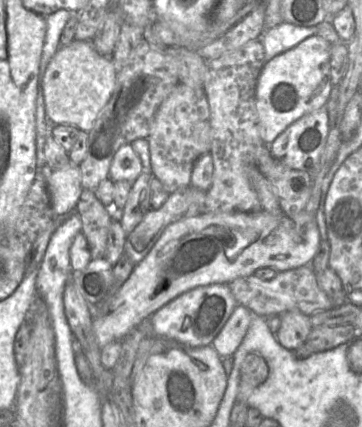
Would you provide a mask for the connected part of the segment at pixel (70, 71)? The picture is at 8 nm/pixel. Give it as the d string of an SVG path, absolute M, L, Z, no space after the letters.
M77 40L60 46L47 65L42 81L45 112L53 125L68 124L89 132L108 103L116 84L112 57L100 55L92 42Z

